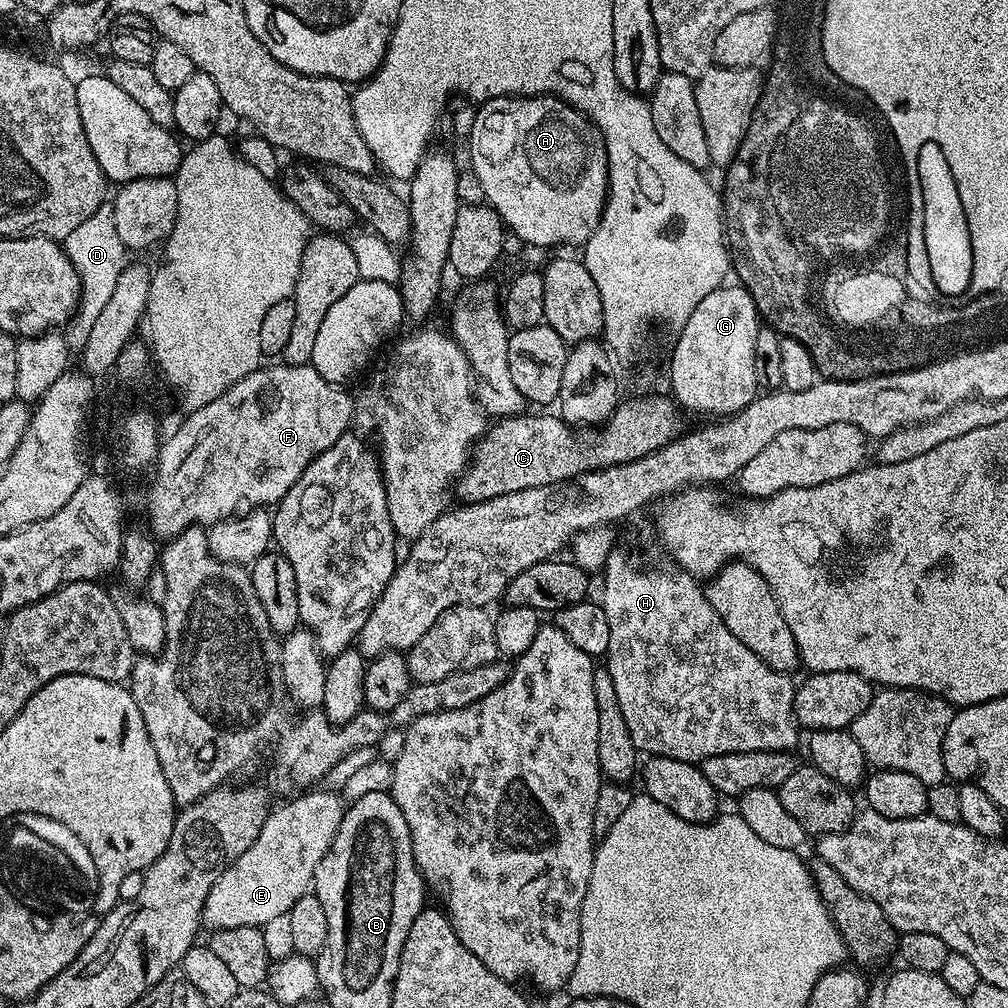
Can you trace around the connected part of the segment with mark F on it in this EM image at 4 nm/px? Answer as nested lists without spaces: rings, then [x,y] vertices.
[[[272,362],[269,364],[272,364],[269,368],[261,366],[254,369],[250,374],[246,374],[246,378],[242,378],[242,382],[234,382],[234,386],[230,386],[230,390],[226,390],[218,398],[214,398],[214,402],[206,402],[206,406],[188,412],[185,415],[185,420],[177,426],[176,433],[169,440],[167,437],[161,443],[159,453],[154,461],[156,473],[153,474],[152,485],[148,488],[148,521],[146,521],[147,527],[157,541],[167,542],[174,539],[178,534],[182,534],[188,528],[211,526],[217,524],[220,520],[226,520],[233,515],[235,508],[232,507],[244,499],[250,500],[250,504],[254,506],[275,506],[279,504],[280,499],[290,490],[290,486],[294,486],[294,482],[298,482],[298,478],[304,473],[309,462],[318,454],[322,454],[322,450],[334,446],[334,442],[338,442],[338,438],[342,438],[349,431],[354,420],[354,400],[351,395],[348,397],[344,393],[345,389],[341,385],[326,382],[326,378],[322,378],[318,374],[318,370],[312,368],[311,363],[285,364],[283,362]]]

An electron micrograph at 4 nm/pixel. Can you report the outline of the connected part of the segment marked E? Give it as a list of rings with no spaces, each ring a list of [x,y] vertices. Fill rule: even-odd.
[[[320,790],[293,795],[288,798],[293,800],[269,811],[262,834],[254,838],[254,846],[250,846],[250,850],[239,856],[222,873],[218,882],[210,886],[210,894],[206,894],[200,915],[205,929],[259,928],[272,918],[286,916],[298,898],[309,895],[318,862],[322,862],[330,842],[334,842],[334,834],[346,807],[345,801],[335,791],[316,791]]]

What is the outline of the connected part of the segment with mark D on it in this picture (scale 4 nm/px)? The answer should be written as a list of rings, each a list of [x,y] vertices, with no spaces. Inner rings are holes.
[[[105,202],[76,227],[62,242],[64,253],[74,262],[74,270],[78,270],[80,279],[80,307],[73,315],[66,328],[68,351],[72,354],[83,353],[86,338],[90,338],[90,330],[94,322],[102,314],[106,302],[110,302],[110,294],[114,294],[114,285],[118,283],[118,274],[122,274],[126,263],[126,249],[122,238],[118,238],[118,229],[114,223],[114,207]]]

